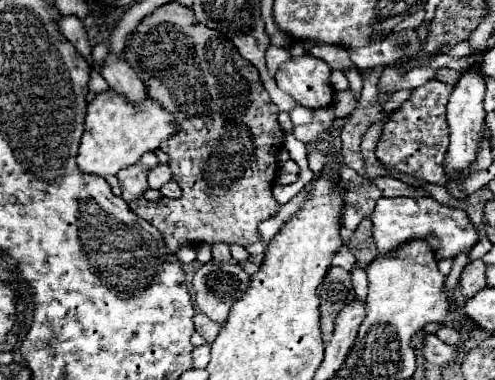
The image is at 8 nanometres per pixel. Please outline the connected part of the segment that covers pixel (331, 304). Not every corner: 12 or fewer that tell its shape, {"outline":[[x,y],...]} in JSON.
{"outline":[[332,267],[320,283],[322,333],[334,319],[356,299],[350,273]]}

